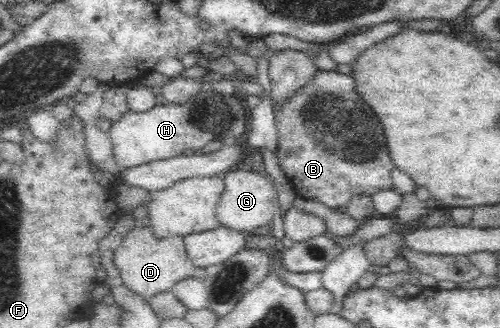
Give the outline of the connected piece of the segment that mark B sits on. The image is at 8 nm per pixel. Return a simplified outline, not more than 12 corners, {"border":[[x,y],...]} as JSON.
{"border":[[351,75],[279,106],[276,157],[331,209],[393,188],[387,139]]}

